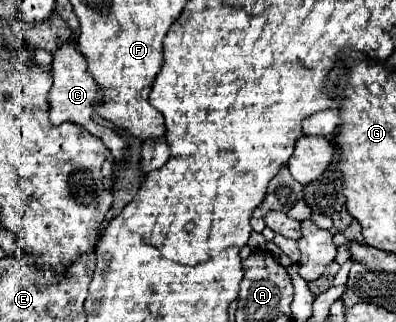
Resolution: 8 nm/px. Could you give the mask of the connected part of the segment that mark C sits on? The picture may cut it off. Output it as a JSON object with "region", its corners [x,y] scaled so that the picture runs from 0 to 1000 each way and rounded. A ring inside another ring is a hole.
{"region":[[[162,134],[157,152],[146,152],[136,165],[131,239],[136,239],[136,264],[131,264],[131,283],[126,283],[126,376],[136,388],[152,388],[162,376],[182,376],[182,382],[212,394],[217,407],[242,419],[283,469],[288,494],[308,500],[313,469],[318,469],[318,438],[298,413],[288,413],[283,401],[268,401],[232,370],[237,351],[242,351],[242,332],[258,320],[258,276],[247,270],[247,258],[222,227],[222,208],[217,208],[207,165],[182,134]]]}

